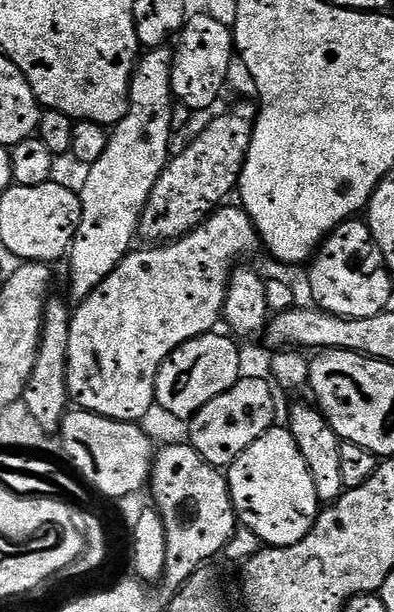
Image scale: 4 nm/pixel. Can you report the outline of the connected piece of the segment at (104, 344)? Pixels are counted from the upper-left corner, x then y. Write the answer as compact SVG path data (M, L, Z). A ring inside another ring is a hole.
M222 206L214 211L198 228L180 236L177 240L158 243L156 246L145 246L142 252L138 250L130 251L128 256L111 270L109 277L102 282L86 300L80 301L76 305L71 316L71 338L67 338L67 390L70 401L82 412L94 412L103 418L111 418L119 422L135 424L144 421L144 416L149 411L154 411L157 398L157 372L163 366L163 362L177 347L185 344L189 340L194 340L196 336L204 336L212 333L213 328L222 319L225 311L225 295L229 285L229 273L234 267L236 256L249 256L256 248L259 248L259 237L251 218L246 214L245 209L240 206Z

